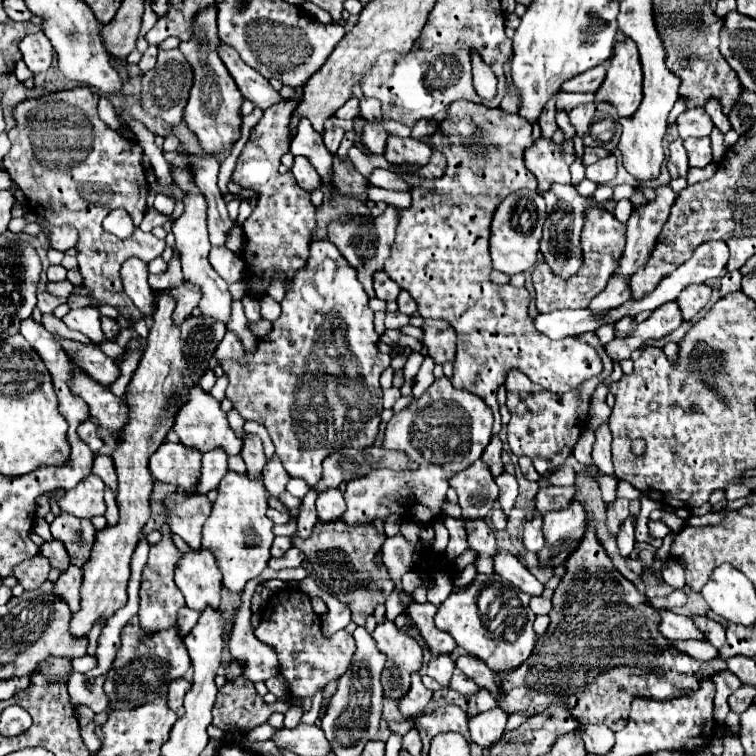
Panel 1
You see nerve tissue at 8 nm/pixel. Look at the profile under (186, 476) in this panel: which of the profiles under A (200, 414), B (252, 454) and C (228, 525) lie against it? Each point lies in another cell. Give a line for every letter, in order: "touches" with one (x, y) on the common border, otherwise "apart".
A: touches (190, 447)
B: apart
C: apart

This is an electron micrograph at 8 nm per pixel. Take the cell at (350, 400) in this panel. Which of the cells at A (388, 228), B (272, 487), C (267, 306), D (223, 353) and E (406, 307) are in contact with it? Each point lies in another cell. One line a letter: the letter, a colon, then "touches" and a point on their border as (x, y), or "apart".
A: touches (350, 265)
B: touches (283, 465)
C: touches (280, 313)
D: touches (231, 358)
E: apart

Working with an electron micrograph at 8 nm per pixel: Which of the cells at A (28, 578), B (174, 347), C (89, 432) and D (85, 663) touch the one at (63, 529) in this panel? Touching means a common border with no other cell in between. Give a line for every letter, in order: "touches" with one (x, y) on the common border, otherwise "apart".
A: apart
B: touches (91, 549)
C: apart
D: apart

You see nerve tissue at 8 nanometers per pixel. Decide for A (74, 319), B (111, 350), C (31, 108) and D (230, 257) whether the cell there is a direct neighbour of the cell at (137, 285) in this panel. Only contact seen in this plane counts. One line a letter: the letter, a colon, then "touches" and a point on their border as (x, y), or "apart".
A: apart
B: apart
C: touches (122, 264)
D: apart

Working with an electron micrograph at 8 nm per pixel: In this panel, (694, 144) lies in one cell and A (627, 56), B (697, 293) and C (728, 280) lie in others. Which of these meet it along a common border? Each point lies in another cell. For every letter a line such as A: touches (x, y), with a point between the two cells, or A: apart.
A: apart
B: apart
C: apart

